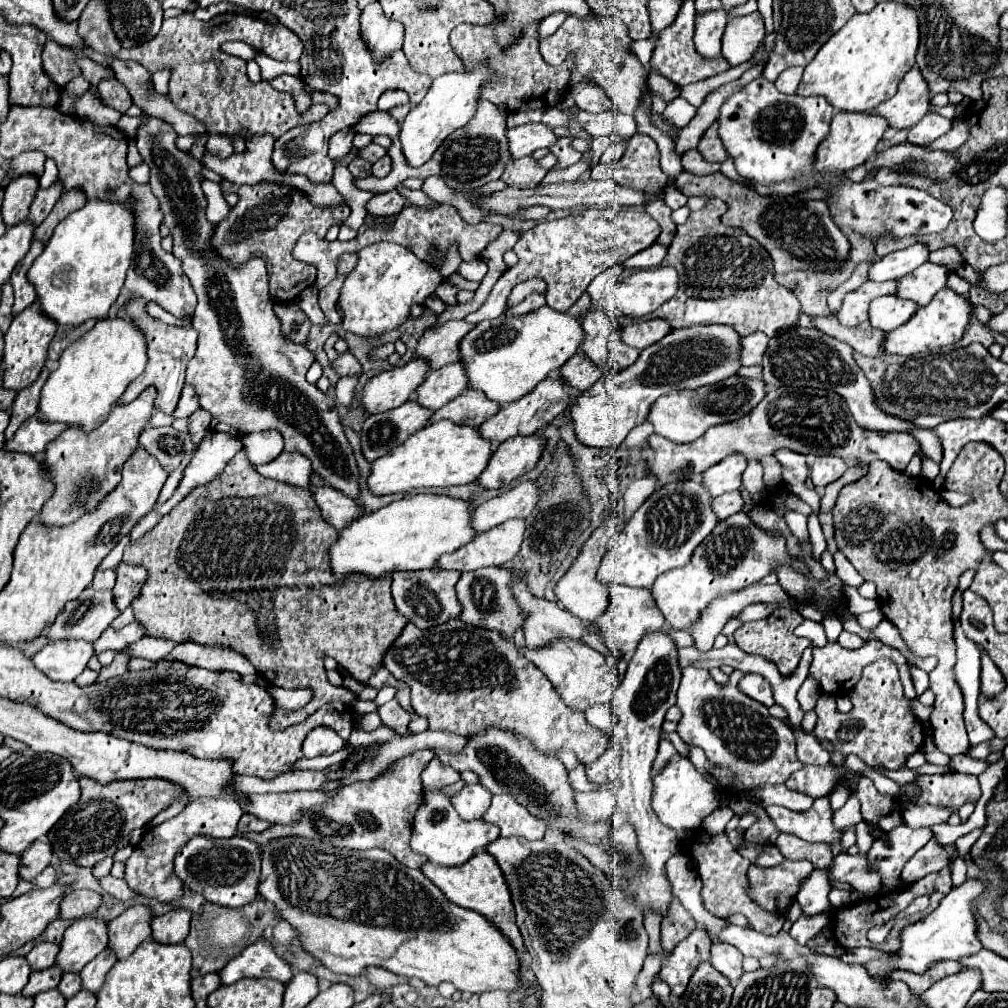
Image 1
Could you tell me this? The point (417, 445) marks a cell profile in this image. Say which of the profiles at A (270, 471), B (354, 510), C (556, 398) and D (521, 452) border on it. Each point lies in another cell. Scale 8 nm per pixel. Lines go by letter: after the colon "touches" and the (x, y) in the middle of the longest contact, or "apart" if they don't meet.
A: apart
B: apart
C: touches (483, 437)
D: touches (486, 465)

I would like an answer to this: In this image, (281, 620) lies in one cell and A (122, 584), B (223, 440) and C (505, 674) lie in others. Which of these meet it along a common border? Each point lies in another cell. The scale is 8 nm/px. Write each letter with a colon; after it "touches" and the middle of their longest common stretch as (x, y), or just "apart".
A: touches (144, 581)
B: touches (202, 483)
C: touches (392, 643)

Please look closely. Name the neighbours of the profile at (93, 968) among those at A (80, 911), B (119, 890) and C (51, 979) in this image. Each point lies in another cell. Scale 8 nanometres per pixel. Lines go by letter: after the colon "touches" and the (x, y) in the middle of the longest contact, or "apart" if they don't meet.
A: apart
B: apart
C: apart

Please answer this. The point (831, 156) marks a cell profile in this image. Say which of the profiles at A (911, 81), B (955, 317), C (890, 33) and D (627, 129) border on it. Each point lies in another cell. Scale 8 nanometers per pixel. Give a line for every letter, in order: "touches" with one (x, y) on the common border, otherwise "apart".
A: touches (880, 116)
B: apart
C: touches (850, 111)
D: apart

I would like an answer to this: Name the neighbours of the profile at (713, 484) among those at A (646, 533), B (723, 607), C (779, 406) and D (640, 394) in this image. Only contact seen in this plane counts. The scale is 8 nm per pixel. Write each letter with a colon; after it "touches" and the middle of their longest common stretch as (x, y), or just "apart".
A: touches (705, 486)
B: apart
C: touches (712, 465)
D: apart

